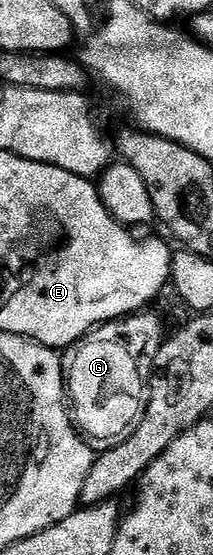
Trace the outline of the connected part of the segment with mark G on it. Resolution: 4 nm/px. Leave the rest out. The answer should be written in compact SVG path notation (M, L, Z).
M144 309L125 319L105 323L62 352L65 395L73 422L92 444L100 443L100 448L116 447L121 445L121 441L133 437L133 433L137 433L137 425L141 425L141 417L145 417L152 363L165 340L163 323L153 312Z

